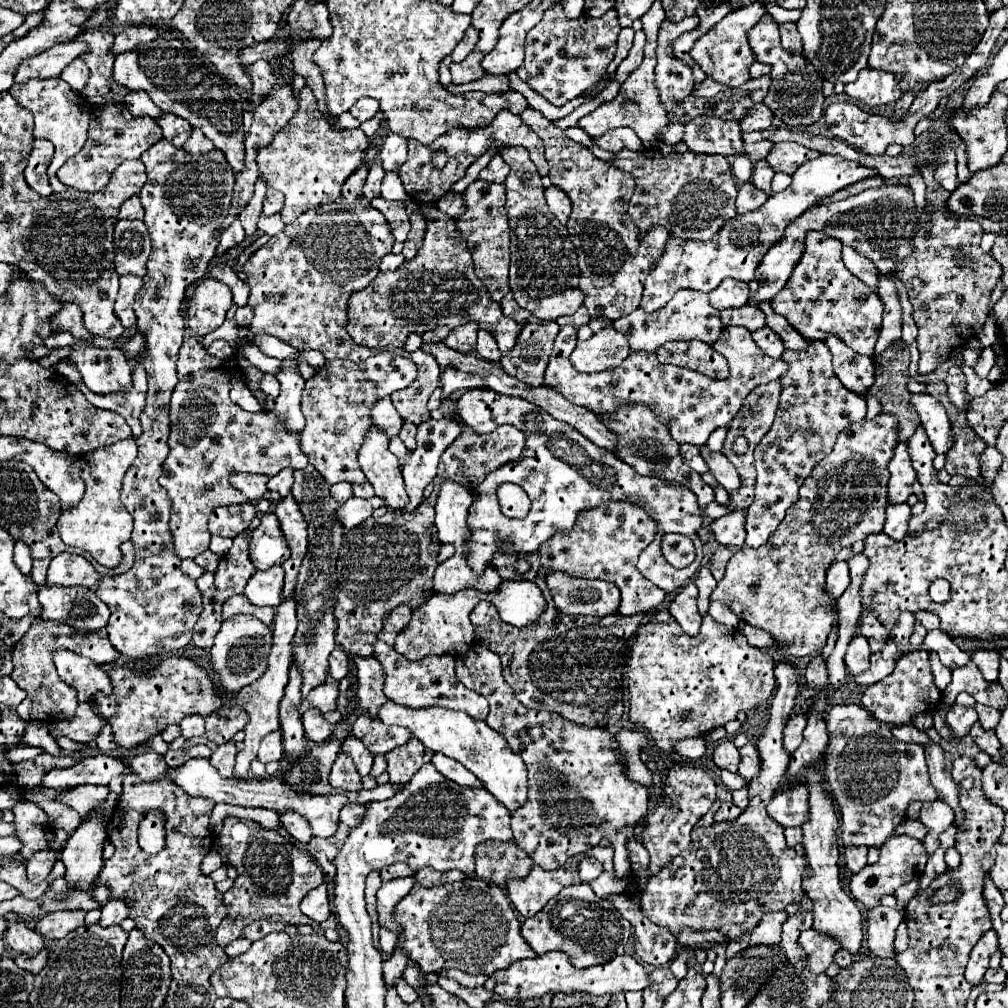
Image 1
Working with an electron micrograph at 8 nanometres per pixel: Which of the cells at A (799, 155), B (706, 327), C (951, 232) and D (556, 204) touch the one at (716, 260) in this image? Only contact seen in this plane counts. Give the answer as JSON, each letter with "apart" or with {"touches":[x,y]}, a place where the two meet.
{"A":{"touches":[804,163]},"B":{"touches":[685,288]},"C":{"touches":[778,241]},"D":"apart"}

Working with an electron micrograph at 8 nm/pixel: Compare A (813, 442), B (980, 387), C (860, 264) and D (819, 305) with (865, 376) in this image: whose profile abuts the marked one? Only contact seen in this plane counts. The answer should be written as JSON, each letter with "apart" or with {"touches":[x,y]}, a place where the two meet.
{"A":{"touches":[837,376]},"B":"apart","C":"apart","D":{"touches":[846,345]}}

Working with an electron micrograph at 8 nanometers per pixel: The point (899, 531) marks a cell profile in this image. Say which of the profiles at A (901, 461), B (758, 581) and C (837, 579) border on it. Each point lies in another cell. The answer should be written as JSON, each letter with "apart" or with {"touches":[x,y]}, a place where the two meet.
{"A":{"touches":[897,503]},"B":{"touches":[885,517]},"C":"apart"}

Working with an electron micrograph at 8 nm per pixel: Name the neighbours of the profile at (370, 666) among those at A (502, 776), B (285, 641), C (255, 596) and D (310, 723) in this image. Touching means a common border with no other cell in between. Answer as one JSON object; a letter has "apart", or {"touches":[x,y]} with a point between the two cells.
{"A":{"touches":[379,708]},"B":"apart","C":"apart","D":"apart"}

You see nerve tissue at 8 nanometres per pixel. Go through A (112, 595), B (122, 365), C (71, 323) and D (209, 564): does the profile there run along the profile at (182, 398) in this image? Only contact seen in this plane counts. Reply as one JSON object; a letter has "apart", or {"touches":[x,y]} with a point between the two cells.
{"A":{"touches":[169,450]},"B":"apart","C":"apart","D":{"touches":[201,552]}}

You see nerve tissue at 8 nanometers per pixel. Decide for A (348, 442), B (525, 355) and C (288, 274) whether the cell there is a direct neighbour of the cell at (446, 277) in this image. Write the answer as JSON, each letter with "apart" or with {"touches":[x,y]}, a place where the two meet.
{"A":{"touches":[384,349]},"B":{"touches":[516,342]},"C":{"touches":[348,317]}}

